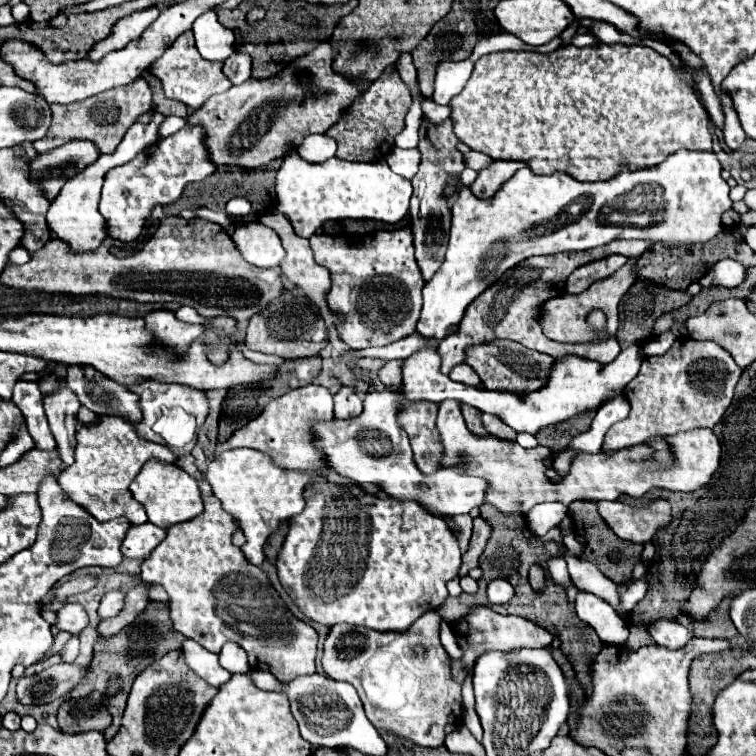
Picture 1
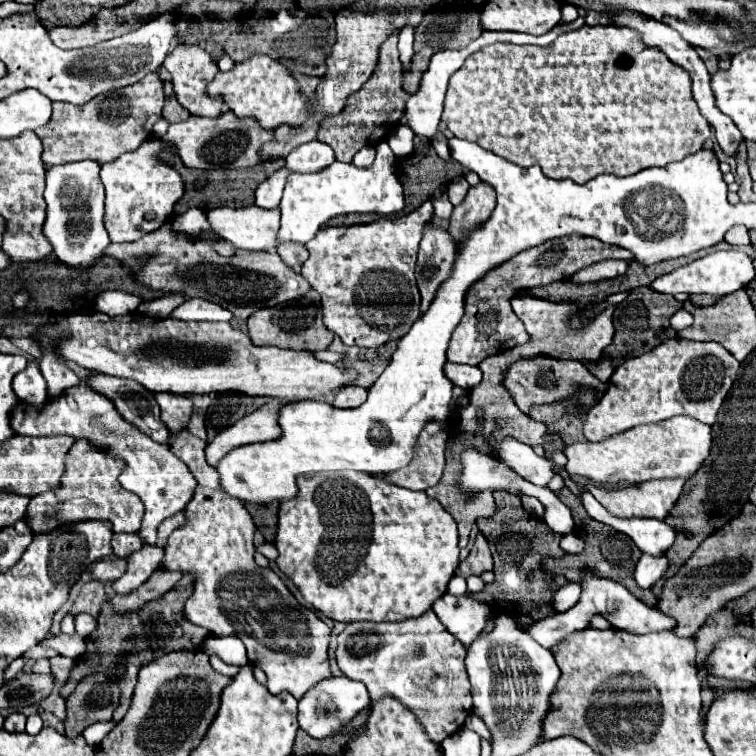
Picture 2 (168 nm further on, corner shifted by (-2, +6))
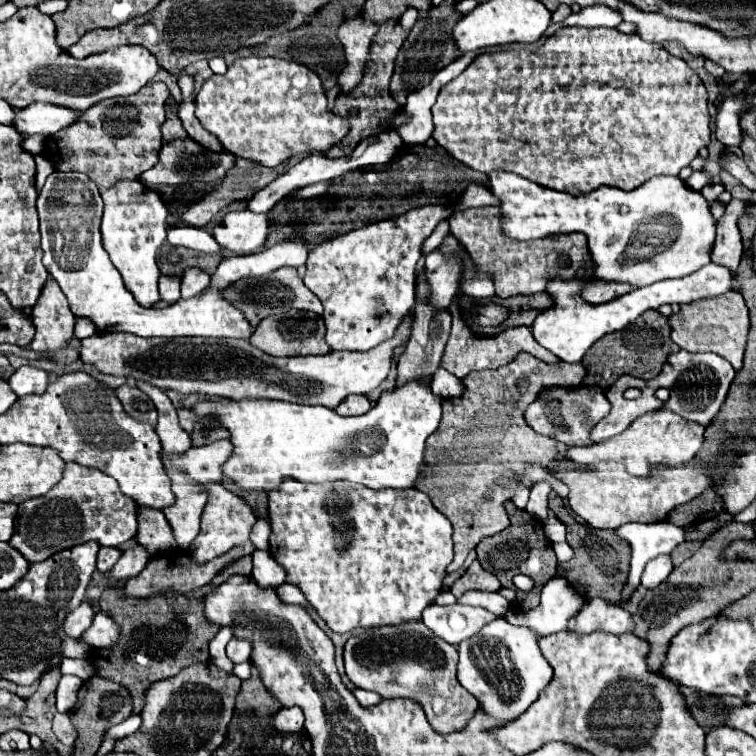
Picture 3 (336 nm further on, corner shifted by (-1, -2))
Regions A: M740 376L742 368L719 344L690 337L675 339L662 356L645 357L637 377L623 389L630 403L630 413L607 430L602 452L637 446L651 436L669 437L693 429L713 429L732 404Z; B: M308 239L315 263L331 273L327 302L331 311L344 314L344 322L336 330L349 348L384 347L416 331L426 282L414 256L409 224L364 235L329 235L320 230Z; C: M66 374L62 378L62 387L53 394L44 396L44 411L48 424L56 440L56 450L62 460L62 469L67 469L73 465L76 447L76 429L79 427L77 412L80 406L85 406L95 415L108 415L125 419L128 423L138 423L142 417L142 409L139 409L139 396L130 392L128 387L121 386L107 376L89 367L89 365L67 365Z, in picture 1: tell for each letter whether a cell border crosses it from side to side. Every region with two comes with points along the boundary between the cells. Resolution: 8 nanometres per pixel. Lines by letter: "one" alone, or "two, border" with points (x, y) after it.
A: one
B: one
C: two, border (62, 387), (68, 387), (82, 404)

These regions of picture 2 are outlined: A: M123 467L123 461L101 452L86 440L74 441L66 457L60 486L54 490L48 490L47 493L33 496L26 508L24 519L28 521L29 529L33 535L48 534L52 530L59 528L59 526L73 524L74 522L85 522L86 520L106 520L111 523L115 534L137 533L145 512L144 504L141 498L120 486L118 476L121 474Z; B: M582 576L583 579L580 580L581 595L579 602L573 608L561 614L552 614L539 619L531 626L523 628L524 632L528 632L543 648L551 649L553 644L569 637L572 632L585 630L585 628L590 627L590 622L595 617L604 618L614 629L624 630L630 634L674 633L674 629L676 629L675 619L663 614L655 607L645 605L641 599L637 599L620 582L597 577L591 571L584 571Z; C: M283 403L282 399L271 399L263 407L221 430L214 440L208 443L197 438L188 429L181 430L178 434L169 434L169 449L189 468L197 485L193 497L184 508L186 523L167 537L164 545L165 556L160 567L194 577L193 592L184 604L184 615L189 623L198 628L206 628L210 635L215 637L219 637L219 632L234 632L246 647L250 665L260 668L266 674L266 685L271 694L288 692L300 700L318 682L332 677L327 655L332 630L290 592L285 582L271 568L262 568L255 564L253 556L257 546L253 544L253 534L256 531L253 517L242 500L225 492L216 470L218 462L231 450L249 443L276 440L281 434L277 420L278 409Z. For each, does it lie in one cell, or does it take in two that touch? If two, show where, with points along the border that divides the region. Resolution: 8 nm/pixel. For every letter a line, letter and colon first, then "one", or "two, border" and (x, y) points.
A: one
B: one
C: two, border (206, 443), (204, 458), (210, 465), (215, 467)

